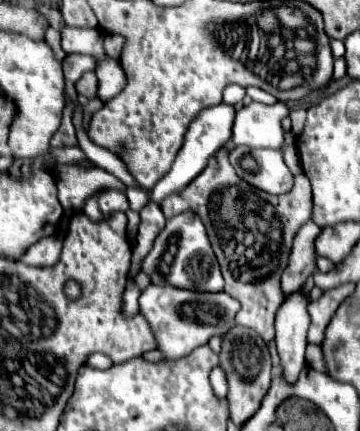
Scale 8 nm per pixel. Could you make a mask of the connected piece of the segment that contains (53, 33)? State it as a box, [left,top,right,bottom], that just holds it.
[45,27,66,60]

